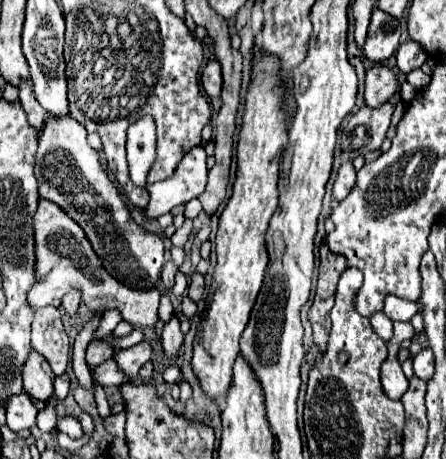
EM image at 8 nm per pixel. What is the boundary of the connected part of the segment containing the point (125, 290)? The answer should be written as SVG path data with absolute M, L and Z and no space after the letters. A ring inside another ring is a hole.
M44 198L38 200L38 210L34 214L34 240L36 240L36 254L38 254L38 262L34 264L36 282L30 288L30 294L26 296L32 310L44 306L60 306L62 296L70 288L80 288L82 301L91 312L96 312L100 308L106 310L118 308L122 312L122 318L136 328L154 326L158 322L160 292L156 288L134 290L120 284L116 278L112 278L104 270L100 258L94 254L82 228L54 202Z

